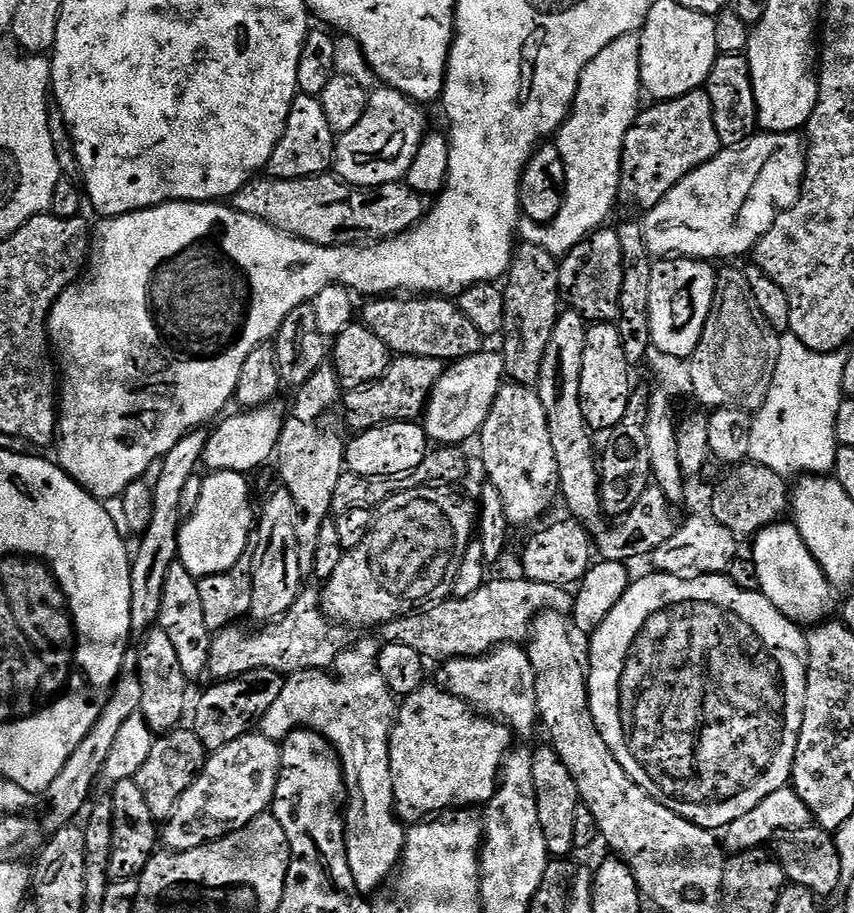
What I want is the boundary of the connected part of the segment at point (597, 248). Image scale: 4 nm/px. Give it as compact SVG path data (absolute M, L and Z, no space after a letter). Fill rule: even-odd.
M601 226L591 232L574 250L559 261L560 295L563 303L573 312L579 312L585 320L607 324L621 319L620 295L624 278L624 255L620 233L615 227Z

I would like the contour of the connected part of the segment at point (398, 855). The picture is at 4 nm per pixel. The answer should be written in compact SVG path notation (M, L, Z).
M347 650L337 657L335 667L340 668L340 677L337 680L328 676L332 674L327 671L318 669L289 675L282 686L282 694L278 694L274 706L266 710L258 728L263 736L274 741L281 739L280 724L284 724L285 733L295 732L298 728L310 728L325 736L335 748L337 756L340 757L340 767L344 770L344 782L350 800L352 796L352 805L349 808L347 805L344 812L344 837L348 840L350 874L354 874L356 889L361 894L369 894L368 892L374 891L388 875L391 877L397 871L404 854L406 828L394 811L392 771L388 753L392 725L396 723L398 700L386 686L386 678L382 678L375 659L371 655L363 656L362 653L354 651Z

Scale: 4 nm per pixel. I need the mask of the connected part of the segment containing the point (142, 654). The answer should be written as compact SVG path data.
M153 626L143 633L144 640L138 647L138 674L142 678L142 702L139 713L144 716L145 722L153 734L175 732L181 727L184 711L189 711L188 688L190 682L186 674L182 674L182 665L178 662L178 654L170 643L166 630Z

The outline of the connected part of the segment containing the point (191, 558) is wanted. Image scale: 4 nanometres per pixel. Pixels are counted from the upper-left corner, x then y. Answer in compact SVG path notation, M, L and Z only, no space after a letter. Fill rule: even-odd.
M212 472L203 479L204 485L197 509L181 523L178 538L178 562L186 566L191 576L197 578L229 572L249 551L250 541L254 536L254 508L252 512L252 492L248 489L249 477L242 472Z

